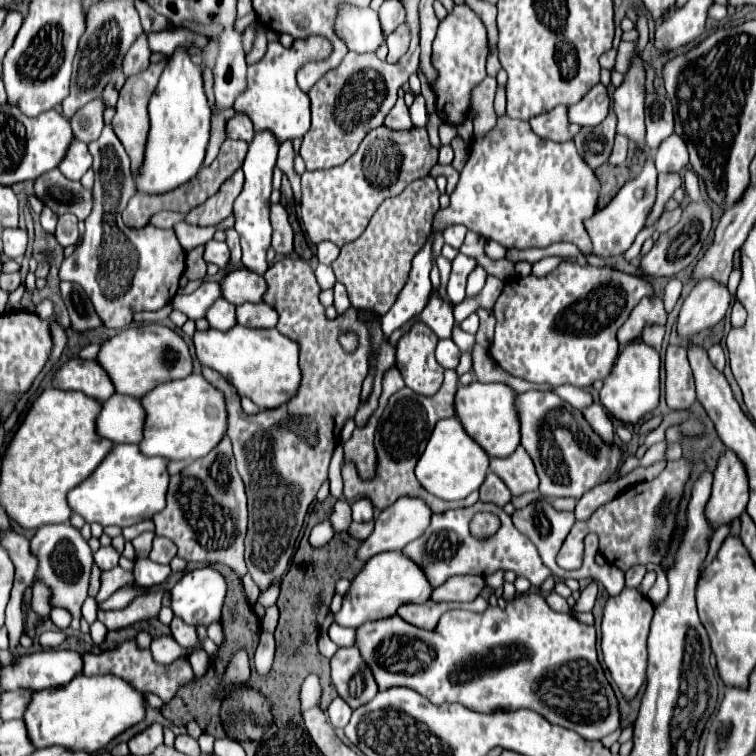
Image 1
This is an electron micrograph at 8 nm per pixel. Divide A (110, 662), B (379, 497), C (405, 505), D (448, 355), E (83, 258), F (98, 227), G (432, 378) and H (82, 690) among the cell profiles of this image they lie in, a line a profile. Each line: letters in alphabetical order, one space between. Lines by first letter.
A
B
C
D
E F
G
H

